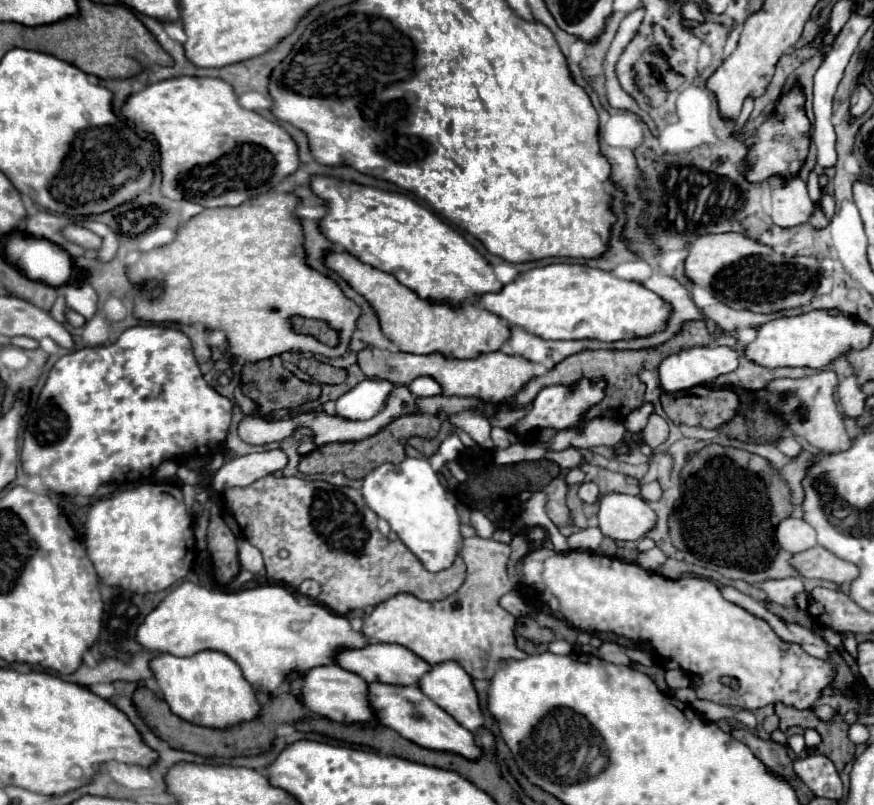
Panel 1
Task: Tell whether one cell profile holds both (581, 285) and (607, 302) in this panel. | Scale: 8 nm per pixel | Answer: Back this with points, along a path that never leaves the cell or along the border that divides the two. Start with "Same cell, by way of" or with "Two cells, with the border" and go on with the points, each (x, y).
Same cell, by way of (599, 287)

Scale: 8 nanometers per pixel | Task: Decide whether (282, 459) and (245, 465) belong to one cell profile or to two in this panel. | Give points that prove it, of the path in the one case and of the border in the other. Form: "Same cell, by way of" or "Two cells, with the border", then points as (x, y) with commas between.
Same cell, by way of (263, 462)

